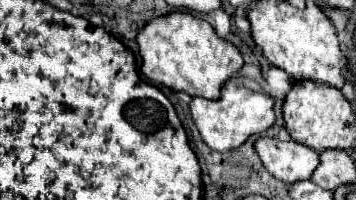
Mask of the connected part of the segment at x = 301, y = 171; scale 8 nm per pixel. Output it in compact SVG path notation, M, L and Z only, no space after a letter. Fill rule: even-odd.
M258 138L254 148L264 168L286 184L310 178L320 162L316 150L310 150L308 146L302 146L294 140L282 142L278 138Z

